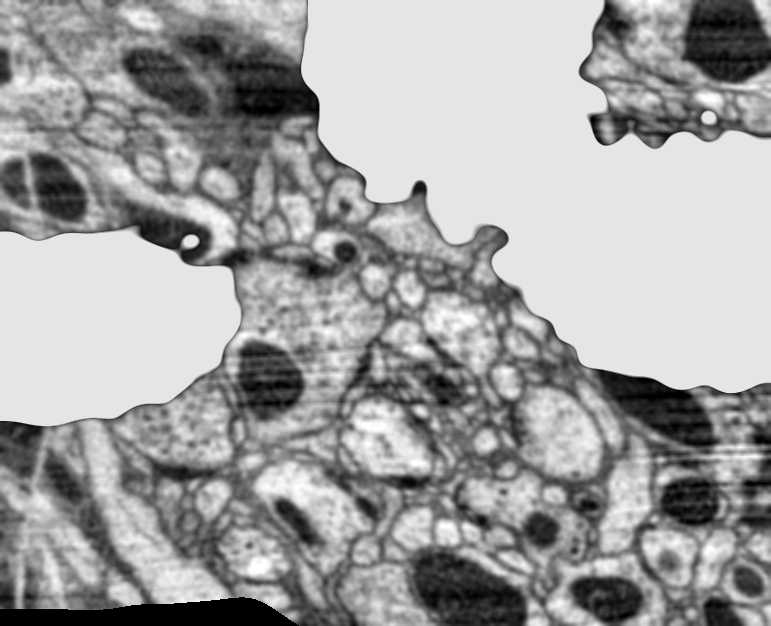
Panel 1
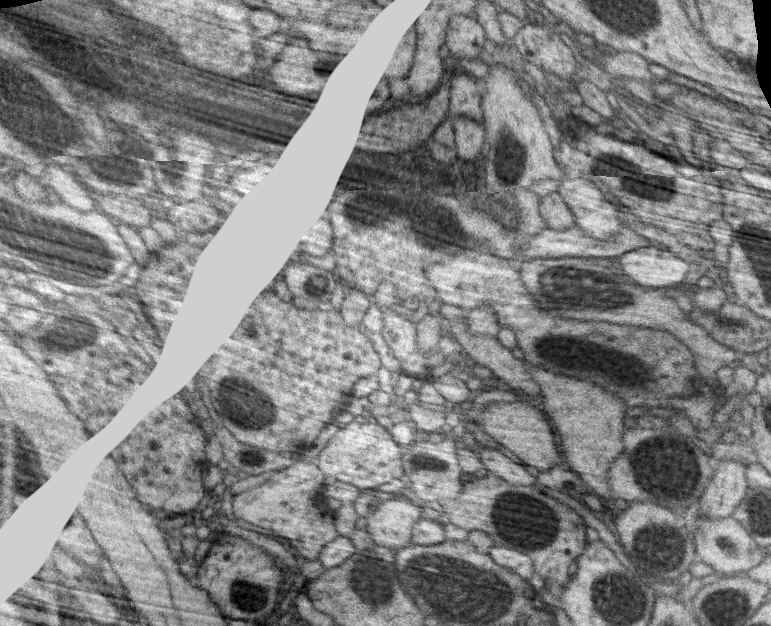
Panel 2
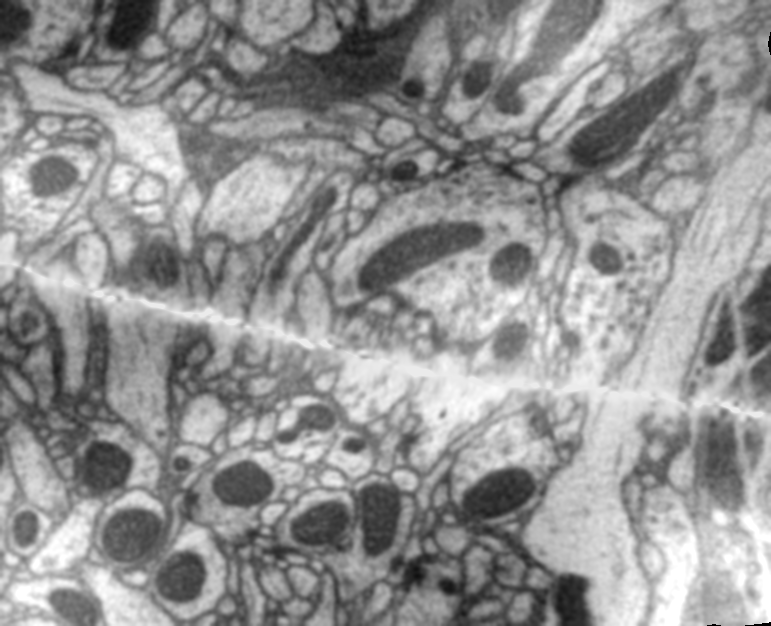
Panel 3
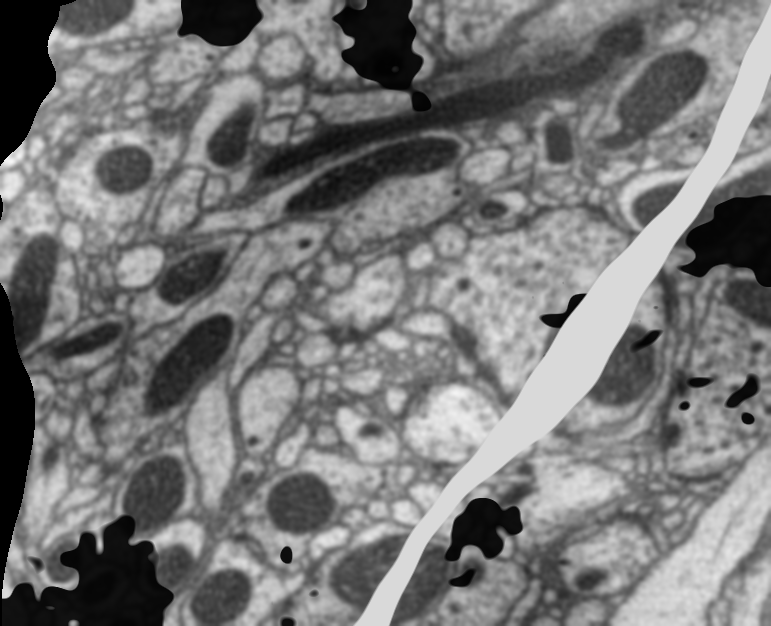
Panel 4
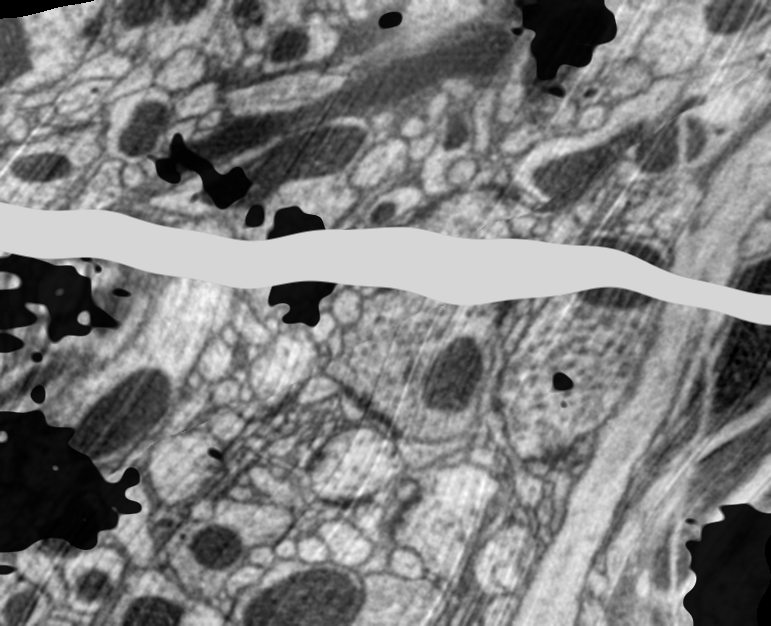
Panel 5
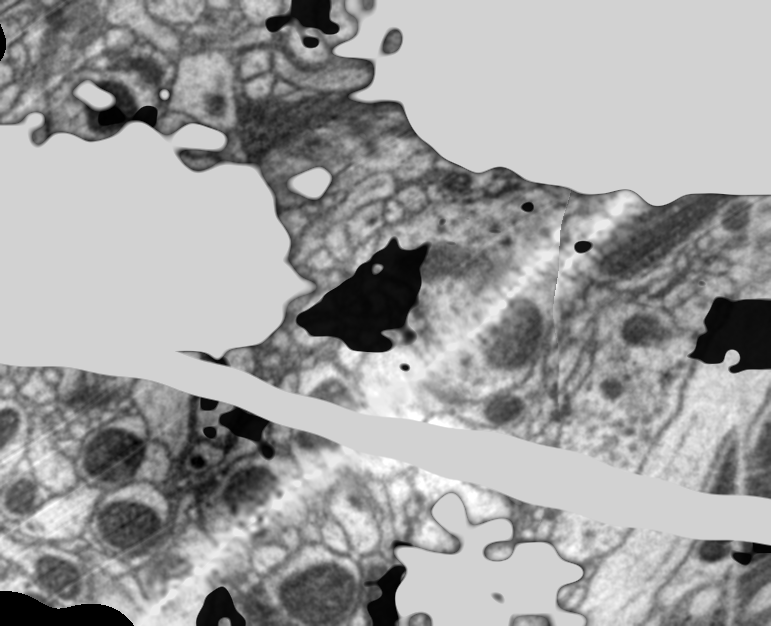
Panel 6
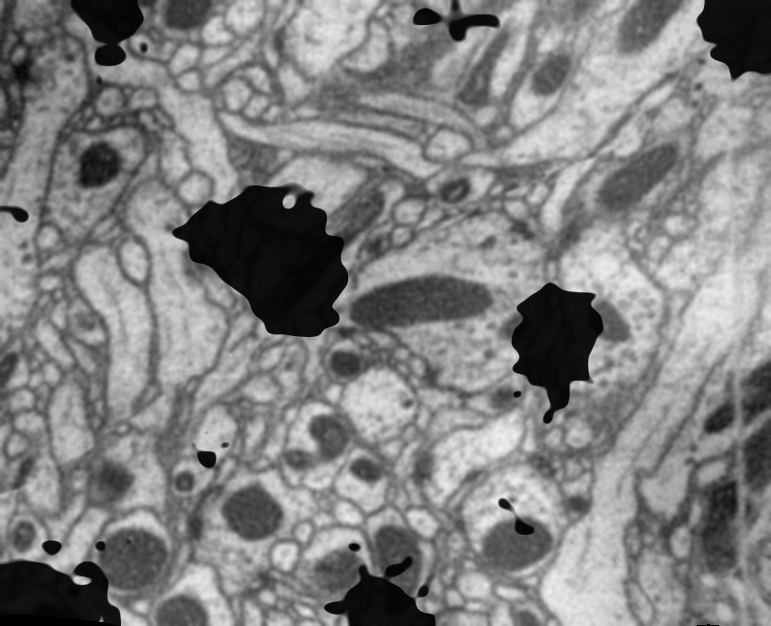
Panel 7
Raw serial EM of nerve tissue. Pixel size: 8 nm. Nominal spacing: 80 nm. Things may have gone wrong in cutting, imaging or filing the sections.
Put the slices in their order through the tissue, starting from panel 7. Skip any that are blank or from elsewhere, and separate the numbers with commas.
7, 3, 6, 2, 4, 5, 1

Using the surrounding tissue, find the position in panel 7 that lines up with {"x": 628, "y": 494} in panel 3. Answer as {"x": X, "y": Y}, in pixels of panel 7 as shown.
{"x": 628, "y": 553}

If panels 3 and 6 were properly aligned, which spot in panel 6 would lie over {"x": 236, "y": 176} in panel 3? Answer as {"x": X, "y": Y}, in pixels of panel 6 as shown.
{"x": 287, "y": 148}

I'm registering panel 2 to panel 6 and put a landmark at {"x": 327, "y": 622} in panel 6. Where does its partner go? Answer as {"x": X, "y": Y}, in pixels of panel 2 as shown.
{"x": 448, "y": 615}

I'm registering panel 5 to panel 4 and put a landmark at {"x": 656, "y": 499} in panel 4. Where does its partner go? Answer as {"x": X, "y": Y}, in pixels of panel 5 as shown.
{"x": 522, "y": 485}

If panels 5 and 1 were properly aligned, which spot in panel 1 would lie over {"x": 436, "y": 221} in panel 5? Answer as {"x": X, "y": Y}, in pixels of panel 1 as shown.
{"x": 300, "y": 275}

